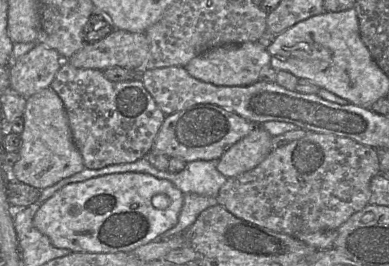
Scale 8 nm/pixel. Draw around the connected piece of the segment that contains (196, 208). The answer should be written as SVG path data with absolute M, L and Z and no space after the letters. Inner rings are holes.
M195 193L184 194L184 203L177 224L159 235L154 242L167 241L176 235L182 235L181 233L196 221L202 211L215 204L217 204L217 202L213 197Z

